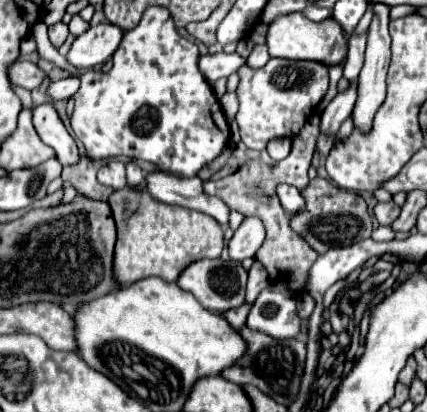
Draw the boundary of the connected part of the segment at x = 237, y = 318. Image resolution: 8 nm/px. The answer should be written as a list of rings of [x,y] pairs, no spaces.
[[[238,306],[236,310],[228,310],[228,314],[222,314],[222,316],[224,316],[224,320],[228,324],[232,324],[232,328],[238,330],[238,328],[242,328],[246,324],[248,312],[250,312],[250,306]]]

